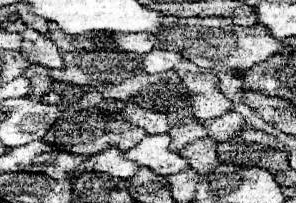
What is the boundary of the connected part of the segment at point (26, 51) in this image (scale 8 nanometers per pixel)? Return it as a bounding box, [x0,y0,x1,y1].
[19,30,61,68]

